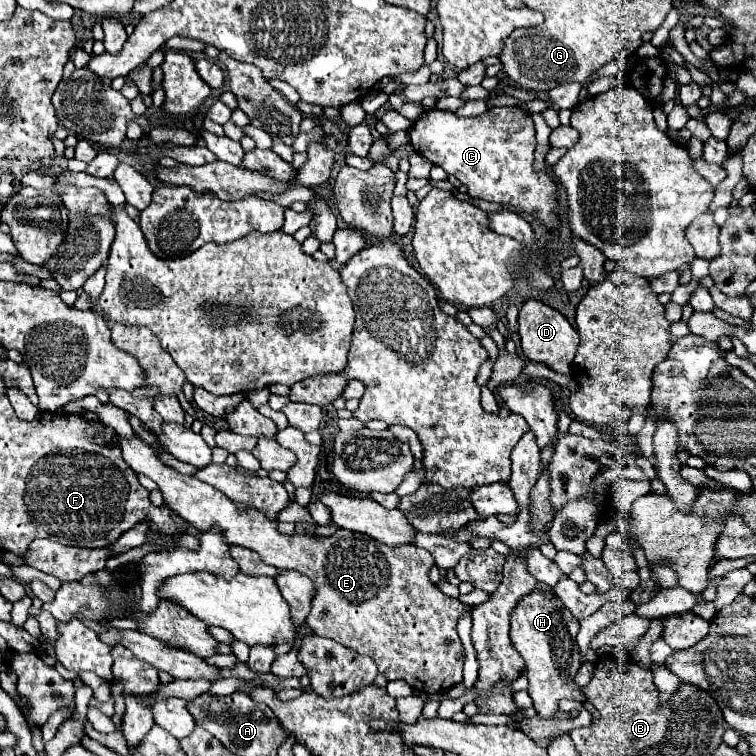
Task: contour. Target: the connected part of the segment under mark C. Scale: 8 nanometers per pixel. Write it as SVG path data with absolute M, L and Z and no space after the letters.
M491 107L477 117L457 117L451 111L439 111L439 109L423 111L423 115L409 129L409 139L411 139L413 149L417 153L421 153L427 161L443 167L449 175L457 177L469 189L471 197L479 197L479 199L493 201L499 205L517 207L519 211L531 215L533 219L539 219L543 223L543 227L547 227L553 235L559 235L559 229L561 229L561 221L557 217L559 187L553 181L553 177L549 175L547 167L543 171L537 171L533 167L535 149L537 149L535 125L533 125L531 115L527 111L523 111L521 107Z

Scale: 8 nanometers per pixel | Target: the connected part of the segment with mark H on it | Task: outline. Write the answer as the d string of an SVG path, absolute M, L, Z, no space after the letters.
M535 589L525 595L511 613L509 639L527 665L529 695L539 717L555 717L561 699L585 701L585 695L575 685L575 673L579 671L579 647L577 647L579 621L553 591Z

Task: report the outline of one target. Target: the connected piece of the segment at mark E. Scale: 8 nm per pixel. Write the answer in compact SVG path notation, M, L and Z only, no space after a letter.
M81 411L79 415L95 425L97 433L93 435L93 443L121 447L123 461L135 473L153 479L163 493L165 505L187 523L199 531L221 525L223 537L231 545L255 551L267 565L277 569L291 569L307 575L317 589L313 609L307 617L307 625L315 635L339 641L359 655L369 655L379 673L389 681L403 679L421 693L445 693L463 681L463 667L459 661L463 645L455 633L455 625L467 611L467 605L443 595L437 585L429 581L429 569L435 565L431 553L411 543L387 547L363 533L343 529L331 537L283 535L277 531L277 523L267 521L261 513L239 513L235 505L231 505L231 499L211 485L197 477L181 475L165 465L157 451L137 435L131 439L121 437L115 429L103 425L93 411Z

